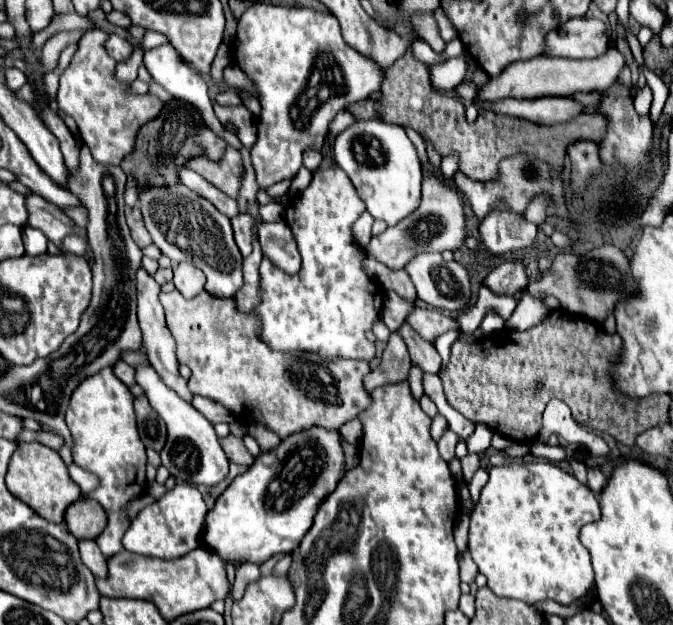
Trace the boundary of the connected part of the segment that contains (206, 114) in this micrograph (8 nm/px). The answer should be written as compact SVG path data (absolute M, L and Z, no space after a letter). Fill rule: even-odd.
M164 44L164 46L158 46L158 48L146 50L146 54L144 54L144 66L146 66L148 72L152 74L152 78L154 78L158 84L162 84L174 98L188 100L188 104L192 104L192 106L200 112L202 120L204 120L206 124L210 124L210 128L212 128L218 136L222 136L228 145L237 150L243 147L237 136L235 134L228 134L226 128L222 128L220 120L216 118L216 114L214 114L214 110L212 110L212 104L210 104L210 98L208 98L208 86L206 86L206 82L200 80L200 78L180 60L180 54L178 54L170 44Z

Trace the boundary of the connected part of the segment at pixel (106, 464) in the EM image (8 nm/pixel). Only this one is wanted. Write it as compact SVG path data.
M102 368L100 372L88 376L80 386L72 392L70 406L66 410L66 424L72 432L76 442L72 454L74 462L88 472L94 472L100 478L100 488L86 494L100 504L104 504L108 512L108 526L96 538L102 554L108 558L122 550L122 536L130 526L130 520L122 512L128 500L144 494L146 486L146 450L138 436L136 416L132 408L134 396L130 394L128 386L116 378L112 368Z

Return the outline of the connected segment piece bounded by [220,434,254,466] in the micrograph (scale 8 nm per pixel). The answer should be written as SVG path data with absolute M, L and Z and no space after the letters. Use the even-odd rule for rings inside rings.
M230 434L226 438L220 438L220 446L224 448L228 460L234 462L234 464L246 464L246 466L250 466L254 462L254 458L248 454L248 450L242 444L242 438L236 438L236 436Z

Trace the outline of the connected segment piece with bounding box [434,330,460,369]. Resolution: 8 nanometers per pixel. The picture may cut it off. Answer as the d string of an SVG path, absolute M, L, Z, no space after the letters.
M451 330L446 334L438 337L434 343L442 358L442 368L445 368L450 358L450 348L452 344L458 339L460 332L458 330Z

